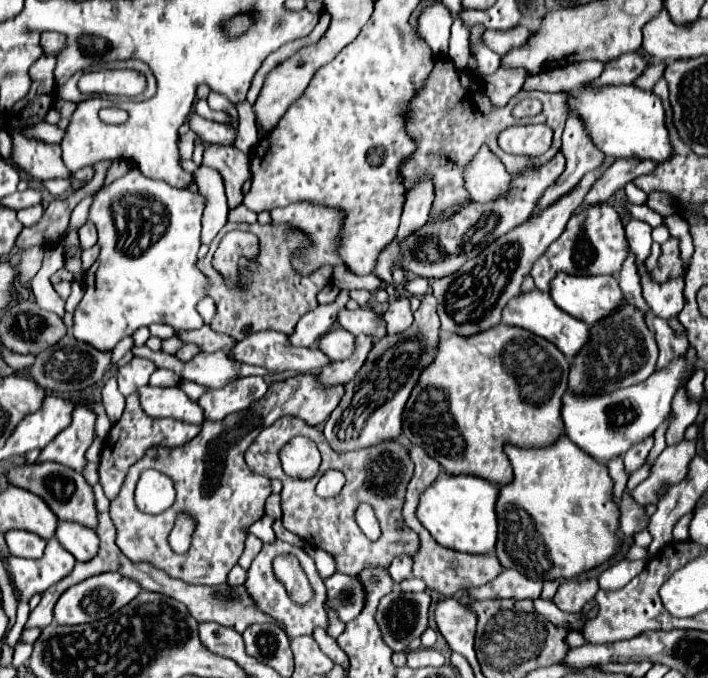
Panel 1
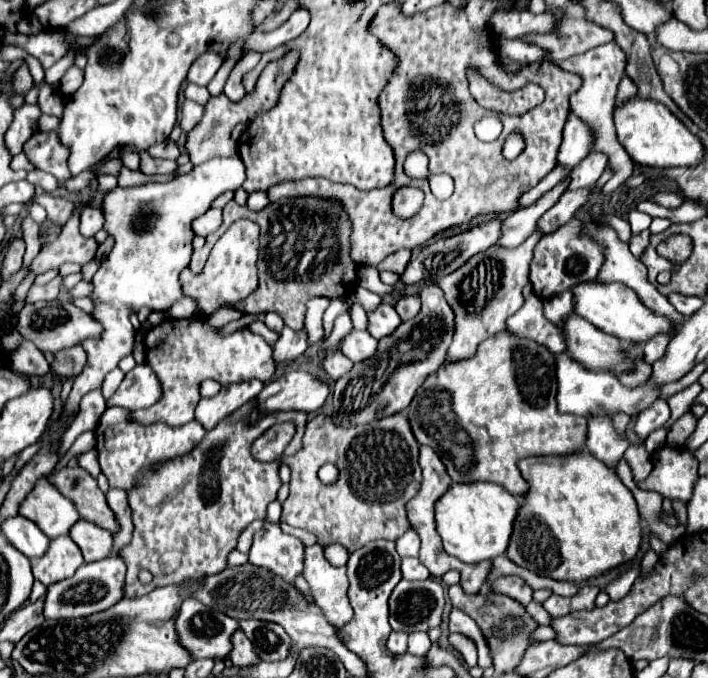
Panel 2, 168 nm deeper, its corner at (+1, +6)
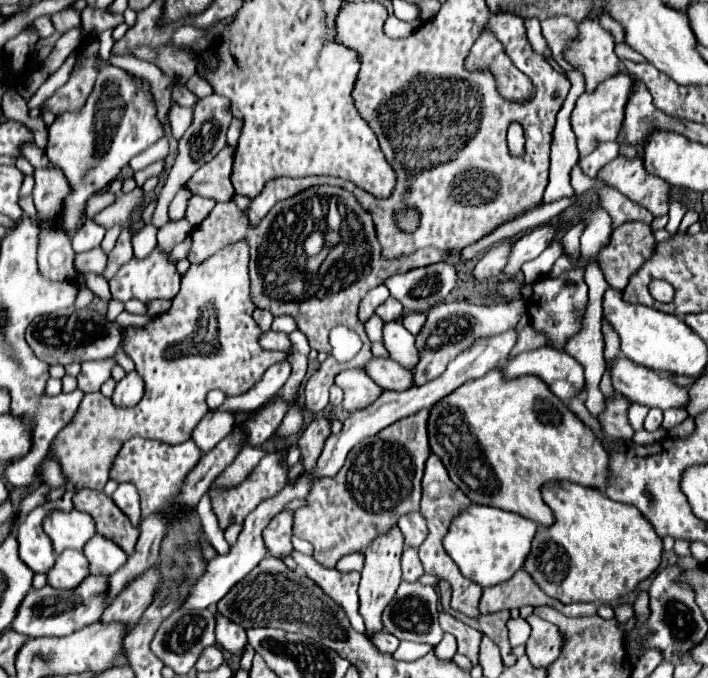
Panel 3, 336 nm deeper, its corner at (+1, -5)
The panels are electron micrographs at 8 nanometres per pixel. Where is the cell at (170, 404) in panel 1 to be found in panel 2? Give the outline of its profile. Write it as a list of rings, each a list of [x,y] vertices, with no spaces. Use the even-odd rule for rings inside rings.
[[[138,364],[124,376],[120,388],[110,400],[106,400],[106,404],[126,410],[140,410],[158,402],[160,394],[162,390],[156,374],[150,370],[148,364]]]

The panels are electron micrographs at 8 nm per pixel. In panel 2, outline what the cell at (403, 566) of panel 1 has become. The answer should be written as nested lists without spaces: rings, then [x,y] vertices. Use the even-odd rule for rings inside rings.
[[[412,526],[396,540],[396,550],[400,556],[418,556],[420,540],[418,540],[418,532],[414,532]]]

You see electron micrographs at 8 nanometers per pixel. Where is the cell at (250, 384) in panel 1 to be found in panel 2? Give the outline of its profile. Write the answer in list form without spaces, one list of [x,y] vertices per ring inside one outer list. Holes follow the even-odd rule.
[[[248,380],[248,382],[242,382],[242,384],[222,386],[222,390],[216,396],[202,398],[198,402],[198,406],[196,406],[196,420],[206,430],[210,430],[220,420],[224,420],[224,416],[230,416],[242,404],[246,404],[248,400],[258,396],[262,388],[264,388],[264,382],[258,382],[258,380]]]

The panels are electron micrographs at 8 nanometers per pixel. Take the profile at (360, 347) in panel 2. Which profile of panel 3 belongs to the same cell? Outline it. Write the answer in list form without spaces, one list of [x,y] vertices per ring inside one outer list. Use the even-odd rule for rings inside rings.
[[[372,357],[372,359],[366,363],[364,371],[366,371],[366,375],[372,377],[372,381],[378,383],[382,389],[404,391],[404,389],[412,387],[410,371],[406,371],[400,363],[394,363],[392,359]]]

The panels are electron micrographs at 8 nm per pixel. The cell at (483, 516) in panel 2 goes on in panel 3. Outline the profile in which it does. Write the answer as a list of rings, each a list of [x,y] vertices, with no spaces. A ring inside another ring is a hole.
[[[472,503],[466,511],[452,519],[442,545],[452,561],[460,567],[464,577],[480,583],[480,587],[490,587],[510,579],[510,575],[522,567],[526,551],[530,551],[530,541],[536,533],[536,527],[538,525],[534,521],[516,513]]]

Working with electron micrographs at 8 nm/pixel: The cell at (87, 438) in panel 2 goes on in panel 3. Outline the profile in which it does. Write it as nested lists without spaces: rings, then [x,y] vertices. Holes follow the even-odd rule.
[[[52,509],[44,517],[44,533],[52,539],[54,553],[60,555],[64,549],[82,551],[82,547],[96,533],[96,529],[90,515],[82,511]]]

